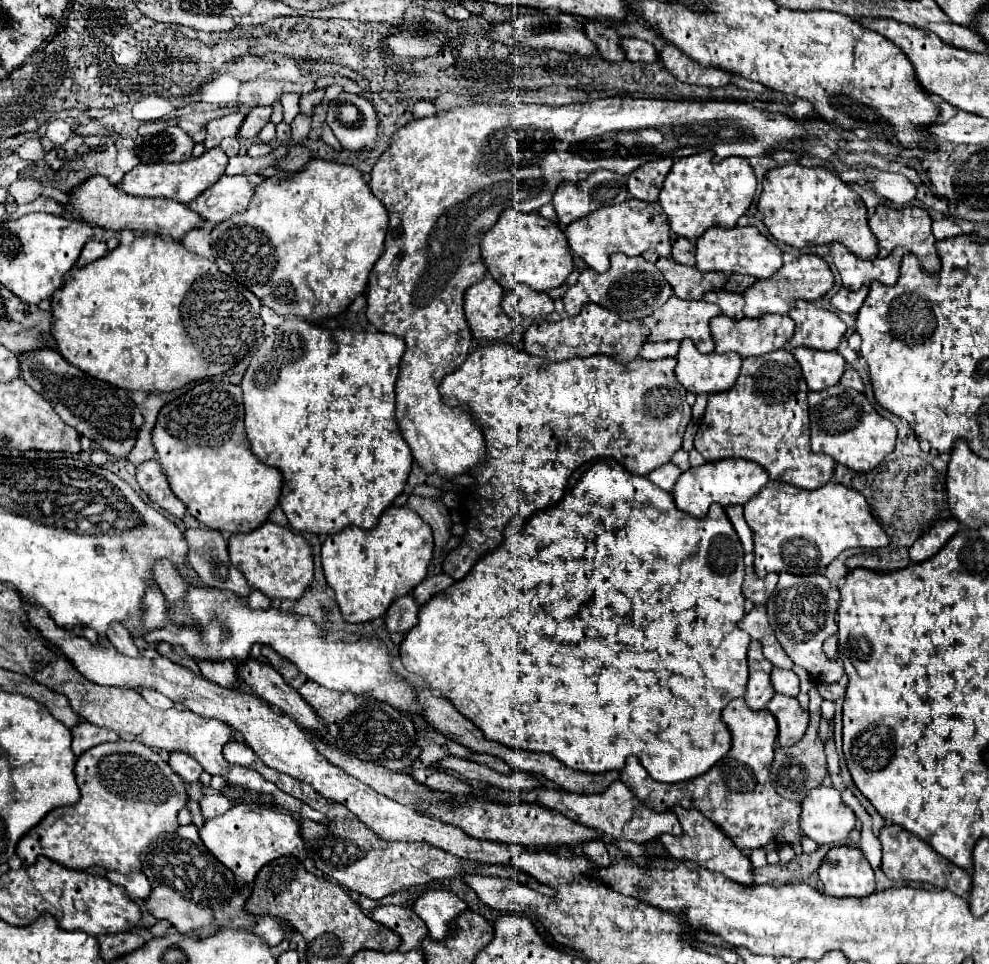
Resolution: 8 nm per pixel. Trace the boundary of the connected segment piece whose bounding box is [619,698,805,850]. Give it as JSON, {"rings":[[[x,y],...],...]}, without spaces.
{"rings":[[[737,698],[731,700],[723,710],[723,722],[729,726],[733,736],[731,750],[703,776],[685,780],[681,784],[659,784],[647,774],[637,758],[627,758],[619,780],[629,784],[629,788],[641,800],[649,802],[653,810],[667,810],[679,804],[683,808],[695,808],[703,816],[713,818],[713,822],[721,826],[721,830],[733,840],[739,850],[763,848],[769,842],[801,844],[801,840],[805,838],[799,824],[801,804],[779,796],[769,780],[769,768],[773,764],[779,736],[775,716],[767,710],[753,712],[743,698]]]}

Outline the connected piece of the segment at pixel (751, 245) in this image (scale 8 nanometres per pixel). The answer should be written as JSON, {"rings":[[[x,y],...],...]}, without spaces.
{"rings":[[[735,226],[733,230],[705,230],[705,234],[697,240],[697,264],[701,272],[739,272],[749,274],[755,278],[769,278],[773,276],[781,266],[781,250],[777,244],[773,244],[769,238],[765,238],[757,228],[753,226]]]}

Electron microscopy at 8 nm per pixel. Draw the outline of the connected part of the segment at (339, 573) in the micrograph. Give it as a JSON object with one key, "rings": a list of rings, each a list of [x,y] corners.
{"rings":[[[389,506],[381,514],[379,524],[371,530],[351,526],[337,534],[331,534],[327,536],[321,548],[325,580],[329,588],[335,592],[335,600],[341,608],[345,622],[355,622],[355,624],[369,622],[383,616],[395,598],[411,594],[413,588],[427,578],[427,568],[431,560],[433,560],[433,536],[431,536],[429,524],[423,522],[423,518],[407,506]]]}

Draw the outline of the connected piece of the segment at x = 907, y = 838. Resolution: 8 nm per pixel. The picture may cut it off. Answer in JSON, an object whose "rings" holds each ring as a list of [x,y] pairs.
{"rings":[[[887,824],[883,826],[879,840],[883,844],[883,862],[881,870],[885,872],[887,878],[891,880],[917,880],[917,882],[927,882],[943,890],[951,890],[953,894],[959,894],[961,898],[969,896],[969,886],[971,886],[971,874],[961,870],[959,866],[951,864],[949,860],[941,858],[925,840],[913,836],[909,830],[897,824]]]}

